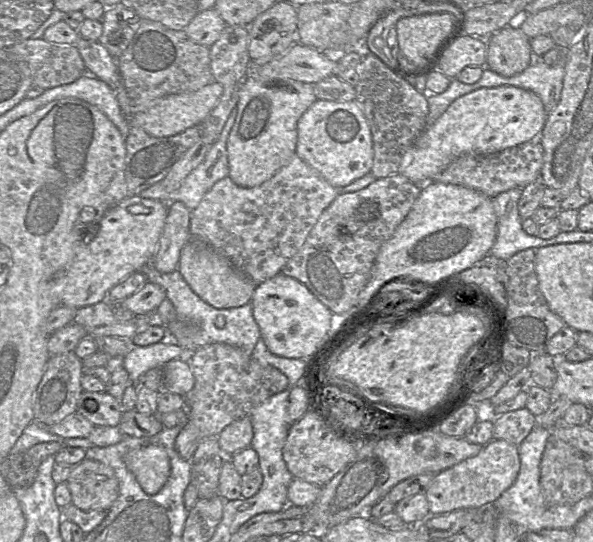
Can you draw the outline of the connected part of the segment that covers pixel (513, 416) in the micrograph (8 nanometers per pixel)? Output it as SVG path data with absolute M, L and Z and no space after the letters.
M526 407L503 413L493 421L493 439L506 440L519 446L536 425L535 418Z

